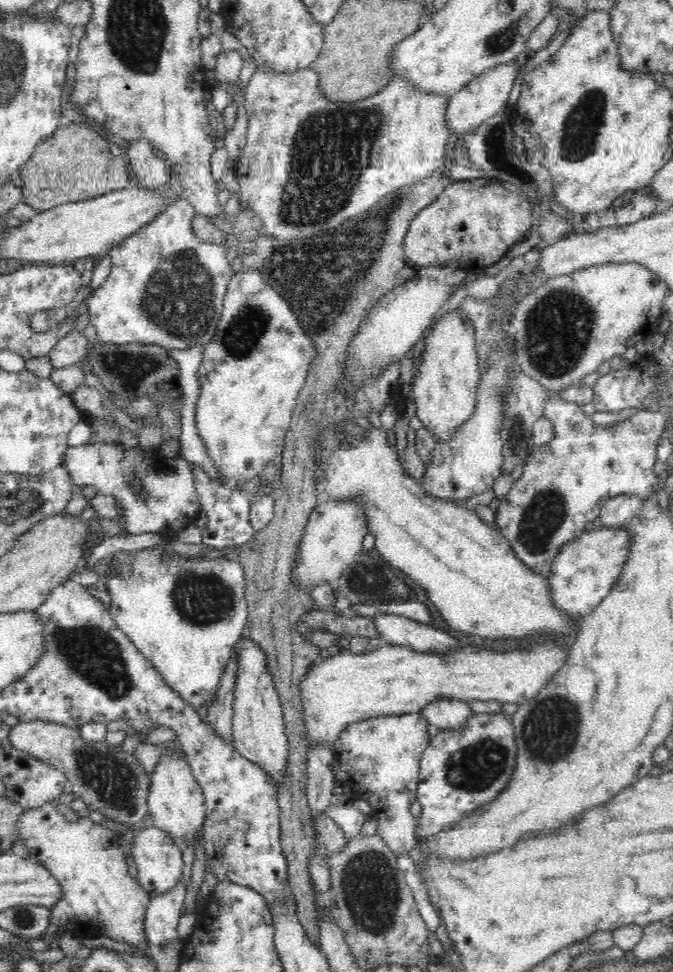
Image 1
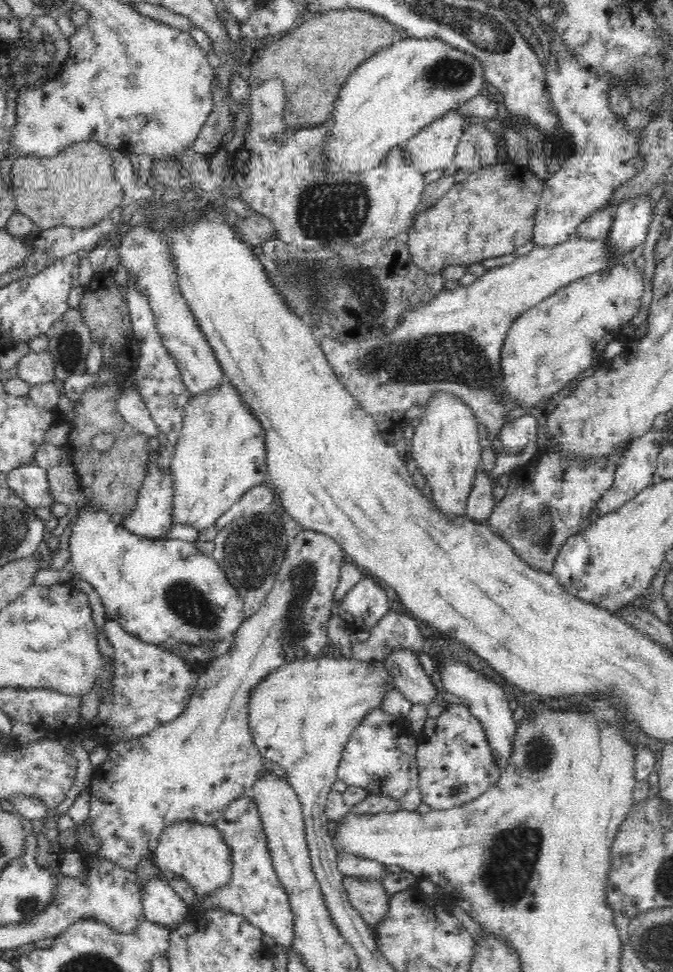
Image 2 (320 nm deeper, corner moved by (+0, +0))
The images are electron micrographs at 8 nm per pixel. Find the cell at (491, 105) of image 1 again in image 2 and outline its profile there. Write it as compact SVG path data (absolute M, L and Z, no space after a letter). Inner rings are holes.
M458 110L446 112L402 145L402 152L406 152L408 162L421 172L451 171L455 166L456 149L469 122Z

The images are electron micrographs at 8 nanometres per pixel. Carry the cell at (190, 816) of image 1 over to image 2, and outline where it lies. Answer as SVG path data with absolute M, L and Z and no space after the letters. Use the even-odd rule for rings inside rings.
M178 819L168 823L159 834L158 844L155 846L154 860L159 866L160 872L169 872L188 881L196 888L196 902L192 908L194 913L201 913L201 900L221 887L231 873L232 859L230 849L223 841L222 833L218 832L215 825L190 821L190 819Z

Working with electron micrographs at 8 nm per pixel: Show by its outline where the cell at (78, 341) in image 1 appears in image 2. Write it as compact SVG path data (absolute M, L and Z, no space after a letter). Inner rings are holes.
M50 351L29 352L22 357L17 366L17 377L30 382L31 386L56 381L55 372L59 368Z

